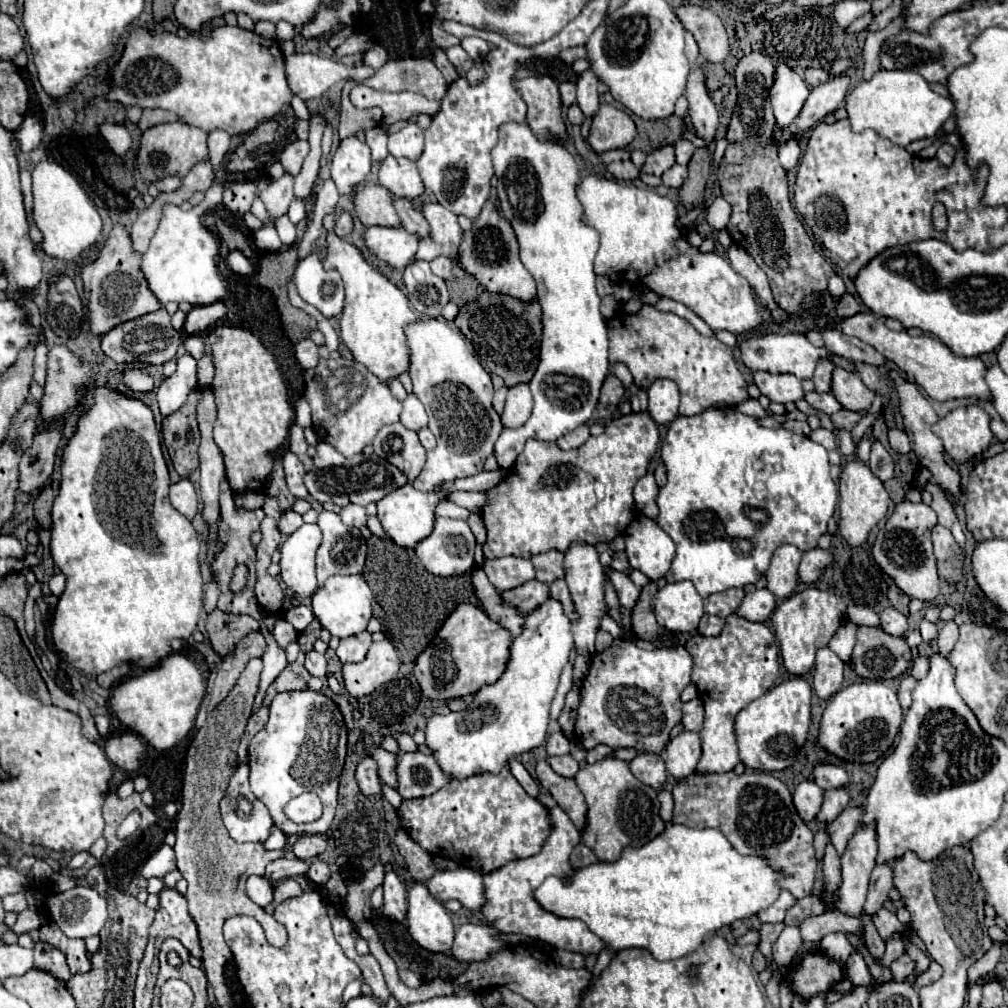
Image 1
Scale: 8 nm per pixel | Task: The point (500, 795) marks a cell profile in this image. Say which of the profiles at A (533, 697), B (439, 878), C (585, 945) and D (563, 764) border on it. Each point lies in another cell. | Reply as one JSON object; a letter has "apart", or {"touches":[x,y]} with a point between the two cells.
{"A":{"touches":[480,774]},"B":{"touches":[471,869]},"C":{"touches":[531,855]},"D":"apart"}

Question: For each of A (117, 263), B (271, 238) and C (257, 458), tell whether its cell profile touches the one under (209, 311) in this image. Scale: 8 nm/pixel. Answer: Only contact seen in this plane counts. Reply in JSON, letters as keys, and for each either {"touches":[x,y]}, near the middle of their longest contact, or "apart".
{"A":"apart","B":"apart","C":{"touches":[211,328]}}

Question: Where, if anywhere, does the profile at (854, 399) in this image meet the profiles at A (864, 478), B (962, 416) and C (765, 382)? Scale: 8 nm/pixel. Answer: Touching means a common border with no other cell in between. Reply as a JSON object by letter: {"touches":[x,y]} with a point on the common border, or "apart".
{"A":"apart","B":"apart","C":"apart"}

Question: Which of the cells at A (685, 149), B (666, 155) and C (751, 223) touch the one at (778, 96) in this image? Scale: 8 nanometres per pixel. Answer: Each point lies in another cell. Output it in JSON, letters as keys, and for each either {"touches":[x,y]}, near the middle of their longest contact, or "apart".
{"A":"apart","B":"apart","C":{"touches":[769,97]}}

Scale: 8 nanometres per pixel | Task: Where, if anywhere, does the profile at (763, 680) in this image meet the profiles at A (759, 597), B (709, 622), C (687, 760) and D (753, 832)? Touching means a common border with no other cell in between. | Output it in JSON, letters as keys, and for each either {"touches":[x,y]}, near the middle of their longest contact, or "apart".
{"A":{"touches":[748,620]},"B":{"touches":[710,636]},"C":{"touches":[701,751]},"D":{"touches":[716,773]}}

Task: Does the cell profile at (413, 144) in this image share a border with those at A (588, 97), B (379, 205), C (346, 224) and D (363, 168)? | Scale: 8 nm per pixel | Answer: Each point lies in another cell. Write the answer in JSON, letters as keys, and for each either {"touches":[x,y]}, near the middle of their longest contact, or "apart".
{"A":"apart","B":"apart","C":"apart","D":"apart"}

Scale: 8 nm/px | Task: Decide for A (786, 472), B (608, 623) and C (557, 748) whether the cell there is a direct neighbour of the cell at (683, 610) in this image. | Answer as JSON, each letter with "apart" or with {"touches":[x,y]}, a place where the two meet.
{"A":{"touches":[692,583]},"B":"apart","C":"apart"}

